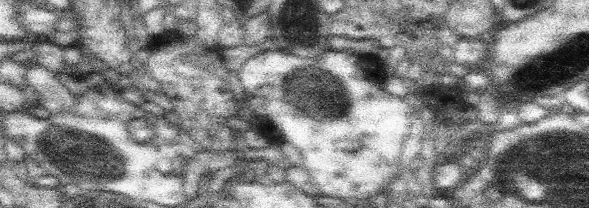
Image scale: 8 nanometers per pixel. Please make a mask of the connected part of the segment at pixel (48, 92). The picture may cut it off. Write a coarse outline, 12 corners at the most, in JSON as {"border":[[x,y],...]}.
{"border":[[37,64],[26,82],[48,114],[70,111],[74,94],[54,72]]}

